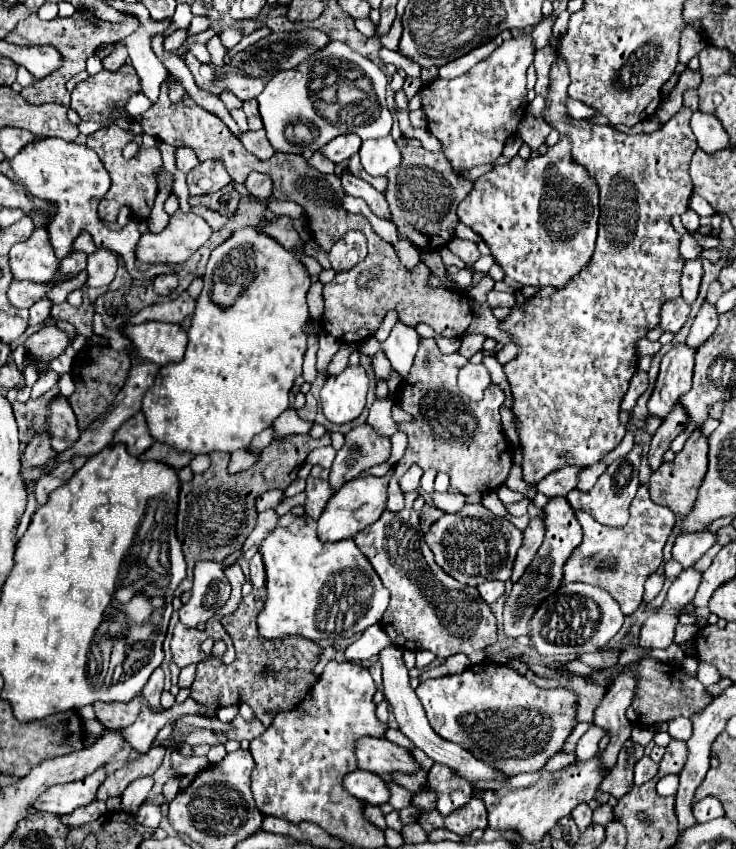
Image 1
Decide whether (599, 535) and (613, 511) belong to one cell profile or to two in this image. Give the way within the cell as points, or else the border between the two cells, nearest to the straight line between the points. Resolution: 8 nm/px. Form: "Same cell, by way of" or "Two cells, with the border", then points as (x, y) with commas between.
Two cells, with the border (575, 511), (583, 510), (588, 512), (596, 522), (604, 526), (624, 527), (630, 517), (629, 507), (641, 485)

